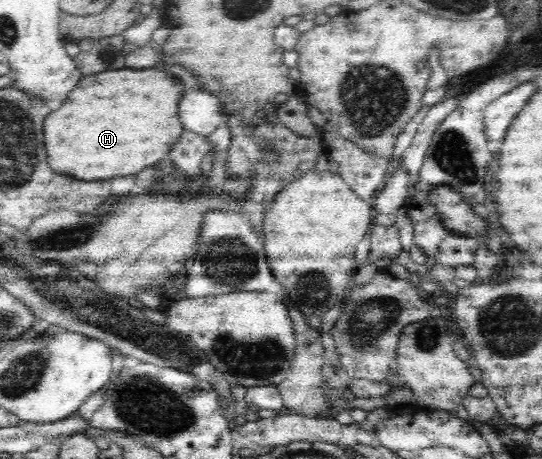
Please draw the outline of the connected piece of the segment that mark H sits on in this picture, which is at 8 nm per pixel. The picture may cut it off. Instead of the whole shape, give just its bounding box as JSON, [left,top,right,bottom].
[43,66,186,181]

